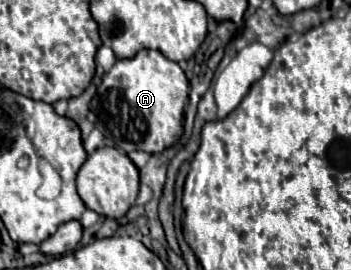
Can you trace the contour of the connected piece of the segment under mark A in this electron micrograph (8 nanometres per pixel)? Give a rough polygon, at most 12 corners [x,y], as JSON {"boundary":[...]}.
{"boundary":[[161,51],[119,59],[91,99],[123,153],[183,135],[189,81]]}

